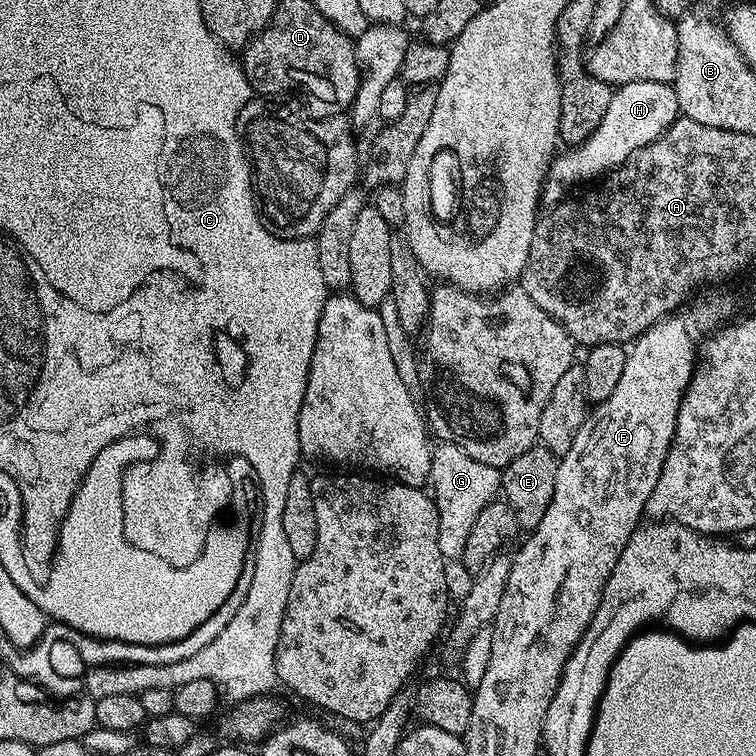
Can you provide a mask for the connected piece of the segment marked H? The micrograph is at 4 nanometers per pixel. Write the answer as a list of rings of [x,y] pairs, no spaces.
[[[630,82],[619,85],[613,91],[610,106],[606,106],[602,122],[598,122],[598,130],[594,130],[594,134],[590,134],[586,142],[571,145],[553,159],[548,167],[548,179],[544,182],[544,190],[540,194],[541,205],[559,204],[571,193],[568,191],[571,190],[572,184],[587,185],[611,172],[619,164],[625,164],[635,152],[650,146],[650,142],[658,139],[679,115],[681,110],[676,89],[672,84]]]

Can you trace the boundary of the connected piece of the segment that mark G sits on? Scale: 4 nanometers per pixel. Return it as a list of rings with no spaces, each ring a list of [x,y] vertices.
[[[437,443],[432,449],[432,465],[428,475],[430,495],[438,510],[438,550],[442,550],[445,561],[463,561],[470,529],[478,514],[486,510],[491,500],[497,499],[502,488],[501,469],[477,462],[457,444]]]

